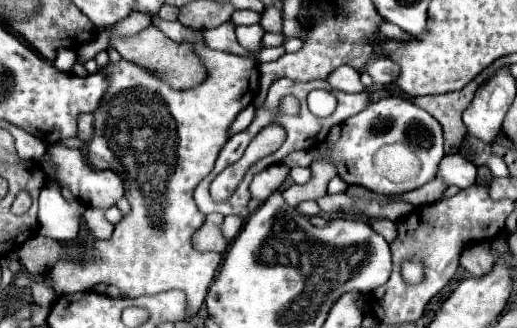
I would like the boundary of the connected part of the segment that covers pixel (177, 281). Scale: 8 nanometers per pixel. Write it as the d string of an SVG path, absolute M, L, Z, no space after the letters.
M158 17L154 19L154 23L156 23L156 25L162 29L162 33L164 33L166 37L170 37L172 41L176 41L176 43L190 43L190 45L194 47L196 55L200 57L202 65L208 69L208 77L204 79L204 83L200 83L200 85L196 85L196 87L192 87L192 89L182 89L182 91L178 91L178 89L172 89L168 83L164 83L162 79L158 79L158 75L156 75L152 69L140 67L140 65L136 65L136 63L132 63L132 61L120 59L118 63L110 63L110 65L104 69L104 73L106 73L106 77L108 77L108 89L106 89L106 93L104 93L104 97L102 97L98 109L94 111L94 135L92 135L92 139L88 141L88 163L90 163L92 167L96 167L96 169L112 169L112 171L116 171L120 177L124 177L126 199L128 199L128 203L132 205L132 211L130 211L130 215L126 215L126 217L116 225L116 229L114 229L114 233L112 233L110 239L106 239L106 241L94 241L92 245L88 245L88 261L82 263L82 261L78 261L78 259L60 259L60 261L54 265L54 269L48 273L48 277L52 279L52 283L54 283L52 287L56 287L56 293L58 293L58 295L68 295L68 293L78 293L78 291L90 291L90 289L92 289L94 285L98 285L98 283L116 285L126 297L156 295L156 293L162 293L162 291L180 289L180 291L186 293L190 307L192 307L194 311L198 311L200 305L204 303L206 291L208 291L210 283L214 281L214 275L216 275L220 263L222 263L222 255L220 255L220 253L200 253L200 251L196 251L196 249L192 247L192 235L196 233L196 229L192 229L192 225L202 225L202 223L204 223L204 215L198 211L192 193L194 193L194 189L198 187L198 183L214 169L214 161L216 161L220 149L224 147L224 143L226 143L228 137L230 137L228 131L230 131L230 125L234 123L236 115L238 115L244 107L248 107L248 105L252 103L252 99L254 99L254 93L258 93L260 73L258 73L258 63L256 63L252 57L232 55L232 53L224 53L224 51L212 51L210 47L206 47L200 29L184 27L180 21L160 21Z

